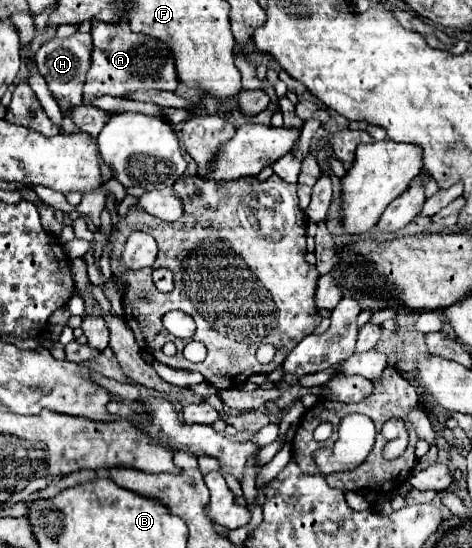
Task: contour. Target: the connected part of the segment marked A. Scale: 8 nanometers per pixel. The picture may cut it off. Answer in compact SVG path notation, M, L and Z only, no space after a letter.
M94 21L92 37L94 37L94 49L92 49L92 65L84 83L84 103L90 103L92 99L102 95L124 97L124 93L130 93L130 89L176 91L178 77L170 49L164 43L152 37L144 37L142 33L130 31L130 27L124 21L120 25Z

